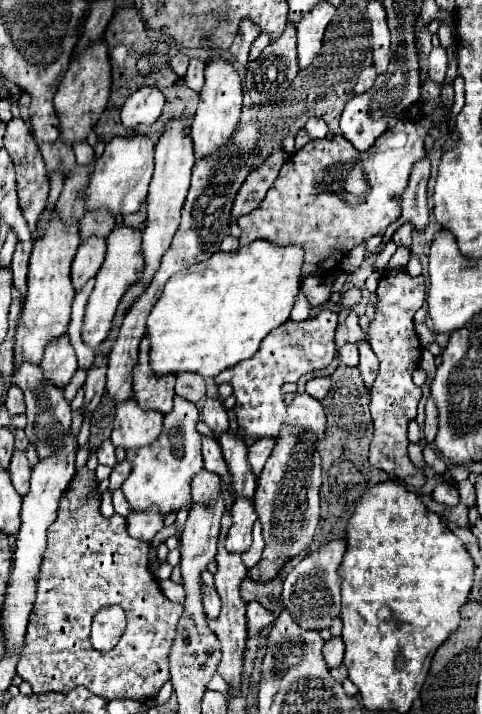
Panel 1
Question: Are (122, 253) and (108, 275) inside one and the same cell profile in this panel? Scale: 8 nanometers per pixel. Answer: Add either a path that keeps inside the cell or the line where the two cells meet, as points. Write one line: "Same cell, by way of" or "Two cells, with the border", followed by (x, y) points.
Same cell, by way of (118, 264)

